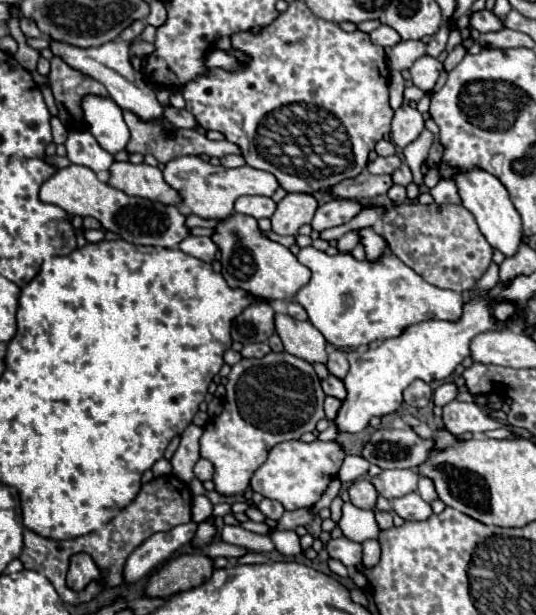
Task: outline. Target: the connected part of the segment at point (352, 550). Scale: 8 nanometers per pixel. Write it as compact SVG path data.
M345 536L337 538L337 540L329 540L327 542L327 552L331 558L343 562L347 568L355 568L361 564L361 544L359 542L353 542L353 540L347 540Z

